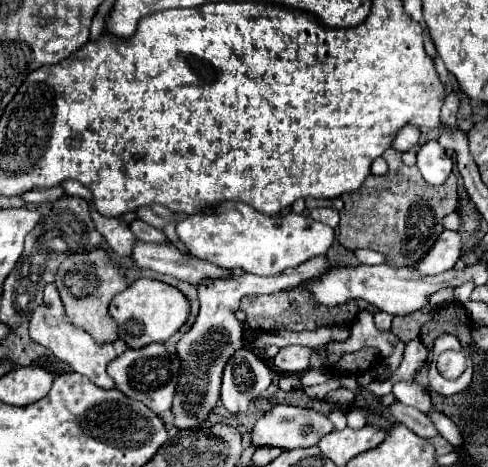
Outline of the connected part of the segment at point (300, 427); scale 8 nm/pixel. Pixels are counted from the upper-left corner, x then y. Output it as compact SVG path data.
M277 404L269 412L265 412L253 426L251 430L251 444L257 448L261 446L277 446L283 450L293 450L293 448L311 448L317 446L317 442L333 430L331 420L315 410L307 408L297 408L289 404Z

